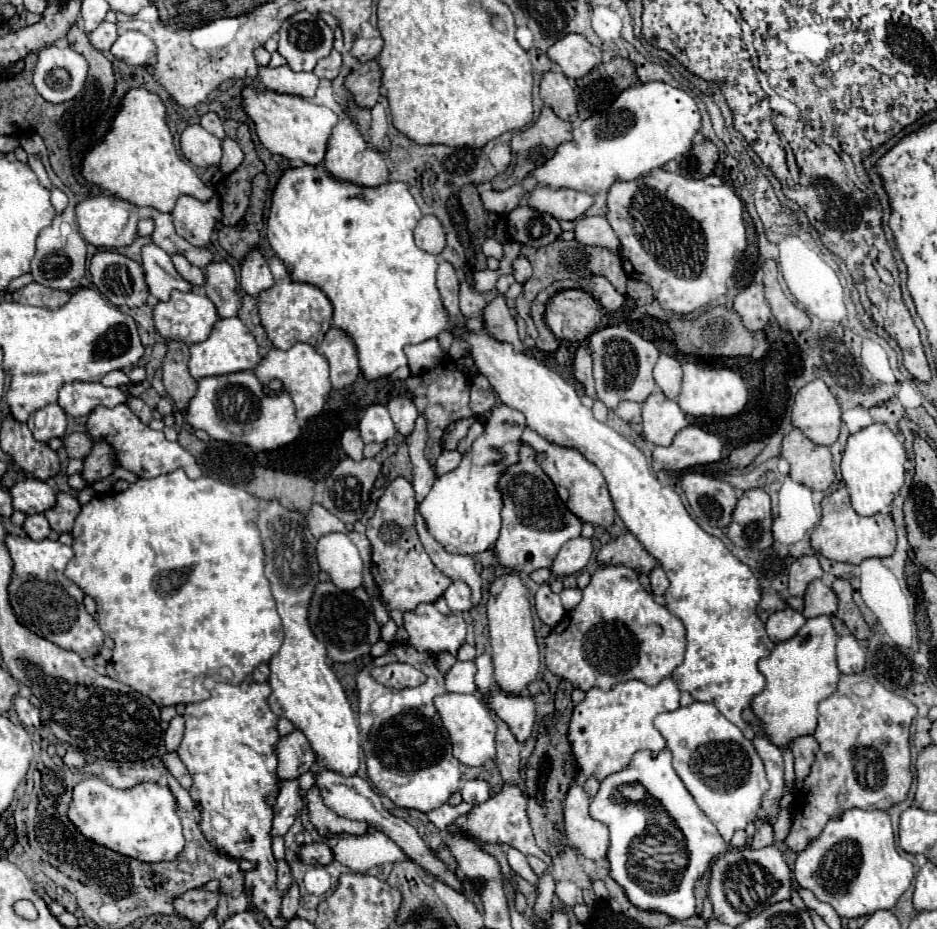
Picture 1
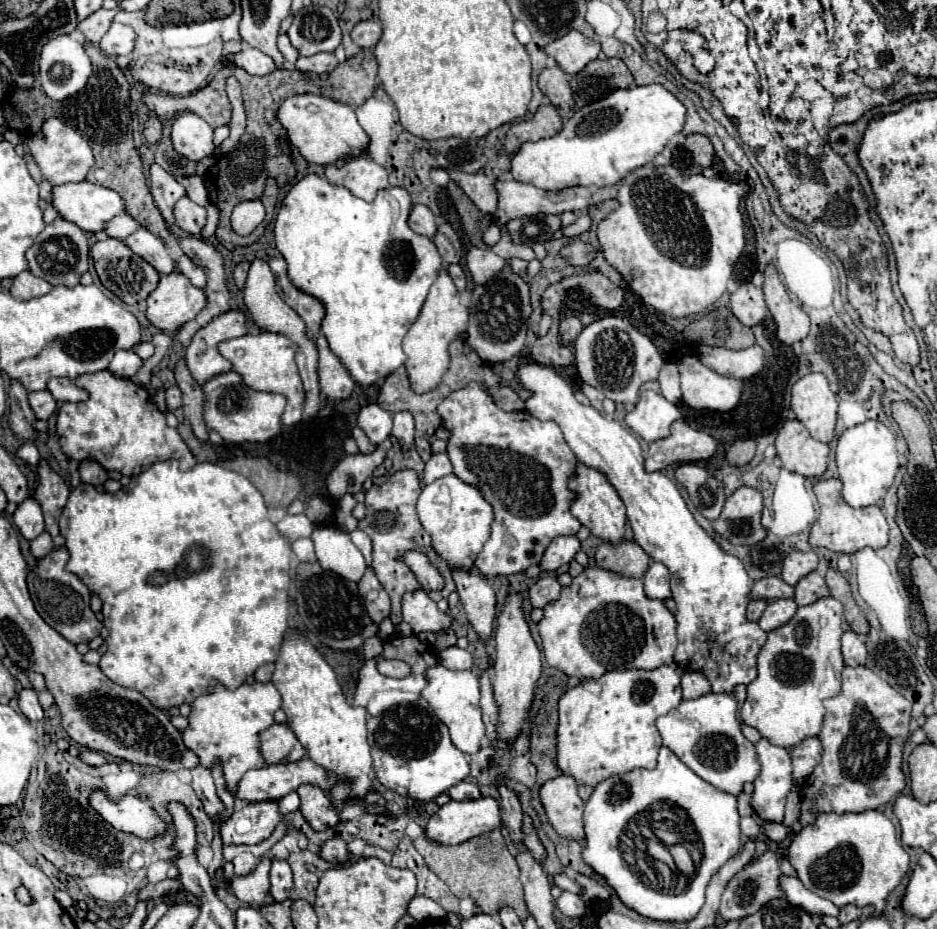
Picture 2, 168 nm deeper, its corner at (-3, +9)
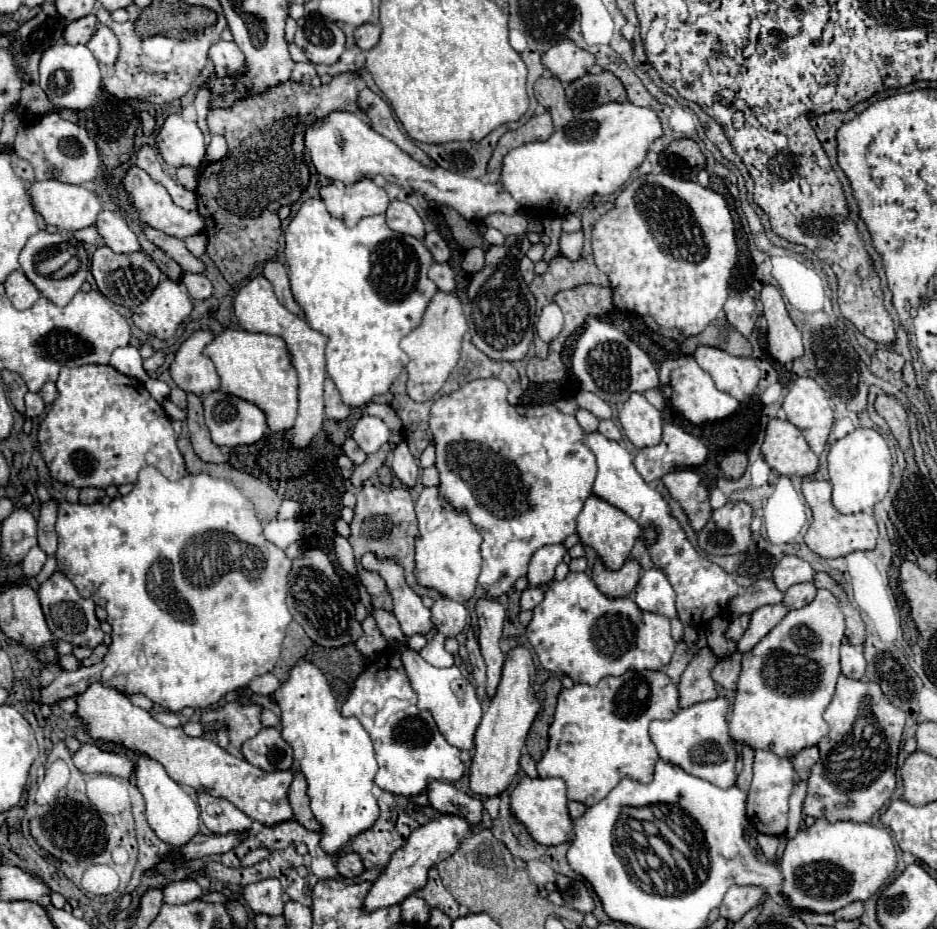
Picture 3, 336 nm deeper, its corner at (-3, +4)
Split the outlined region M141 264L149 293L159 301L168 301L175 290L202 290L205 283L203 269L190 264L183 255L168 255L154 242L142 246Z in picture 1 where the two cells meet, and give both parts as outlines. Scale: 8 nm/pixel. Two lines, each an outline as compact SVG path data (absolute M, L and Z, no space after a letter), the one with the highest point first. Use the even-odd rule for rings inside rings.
M154 242L142 246L141 264L145 281L151 293L159 301L168 301L172 291L188 292L193 285L182 279L172 264L171 255L165 253Z
M171 255L172 264L182 279L188 281L196 290L202 290L205 283L205 275L203 269L195 267L183 257L183 255Z

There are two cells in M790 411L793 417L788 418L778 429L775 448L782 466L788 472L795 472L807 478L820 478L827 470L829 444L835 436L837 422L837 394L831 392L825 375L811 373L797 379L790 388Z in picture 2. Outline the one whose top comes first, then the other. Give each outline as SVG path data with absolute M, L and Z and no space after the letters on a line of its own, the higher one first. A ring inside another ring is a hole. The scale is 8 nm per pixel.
M820 373L807 374L797 379L790 389L790 411L793 418L799 420L819 442L831 442L837 422L837 394L831 392L826 376Z
M788 418L778 429L775 440L777 456L788 472L807 478L820 478L827 470L829 444L819 442L796 418Z

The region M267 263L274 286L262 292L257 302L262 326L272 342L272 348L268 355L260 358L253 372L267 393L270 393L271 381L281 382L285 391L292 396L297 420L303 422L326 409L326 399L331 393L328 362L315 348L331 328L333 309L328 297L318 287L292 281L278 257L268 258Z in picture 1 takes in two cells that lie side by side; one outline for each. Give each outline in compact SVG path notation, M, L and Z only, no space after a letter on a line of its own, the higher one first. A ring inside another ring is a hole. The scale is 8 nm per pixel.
M278 257L268 258L267 263L274 279L274 286L257 297L259 315L266 334L277 349L288 350L296 343L318 347L332 325L333 309L328 297L314 285L296 283L288 276L286 266Z
M296 343L291 349L283 350L272 346L268 355L261 357L253 368L265 392L270 393L271 381L279 381L285 391L292 396L297 420L310 420L326 409L327 397L331 393L329 366L326 358L307 343Z

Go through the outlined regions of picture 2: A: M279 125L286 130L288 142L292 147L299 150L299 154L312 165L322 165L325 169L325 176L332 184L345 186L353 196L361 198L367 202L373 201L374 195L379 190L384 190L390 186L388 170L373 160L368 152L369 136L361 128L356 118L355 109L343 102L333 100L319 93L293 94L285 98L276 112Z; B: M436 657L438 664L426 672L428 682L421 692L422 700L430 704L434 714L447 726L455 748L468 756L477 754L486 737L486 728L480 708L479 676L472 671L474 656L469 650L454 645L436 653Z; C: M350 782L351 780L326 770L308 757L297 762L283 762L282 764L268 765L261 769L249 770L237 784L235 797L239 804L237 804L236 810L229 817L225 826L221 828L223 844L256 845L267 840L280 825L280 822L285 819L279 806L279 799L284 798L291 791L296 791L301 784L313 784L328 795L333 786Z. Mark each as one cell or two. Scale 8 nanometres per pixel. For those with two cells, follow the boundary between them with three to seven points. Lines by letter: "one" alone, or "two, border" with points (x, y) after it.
A: two, border (367, 149), (362, 150), (358, 154), (346, 154), (324, 166)
B: two, border (438, 663), (448, 669), (469, 669), (471, 671)
C: two, border (278, 801), (276, 799), (267, 799), (261, 801), (242, 800), (239, 802)

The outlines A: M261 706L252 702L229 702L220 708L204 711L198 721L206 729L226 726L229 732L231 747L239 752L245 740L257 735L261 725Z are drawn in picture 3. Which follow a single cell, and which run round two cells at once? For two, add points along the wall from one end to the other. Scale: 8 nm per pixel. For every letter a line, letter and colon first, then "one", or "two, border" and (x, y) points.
A: one

